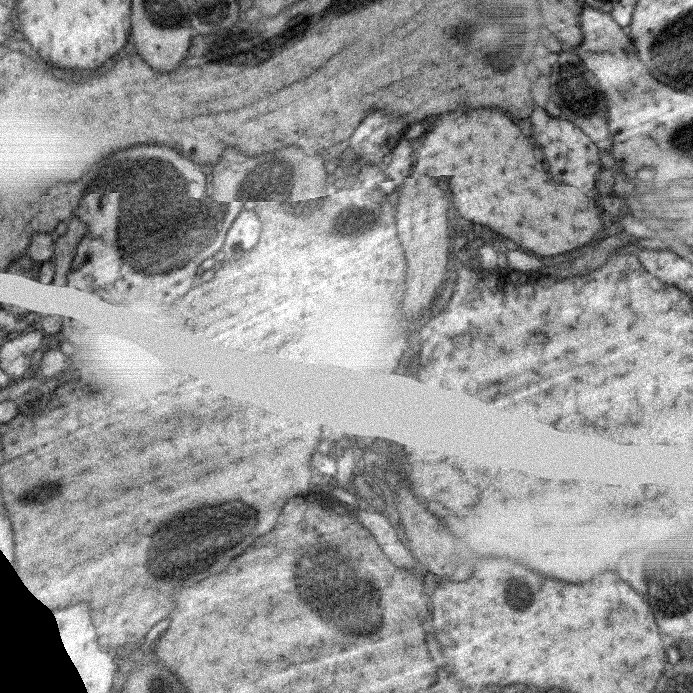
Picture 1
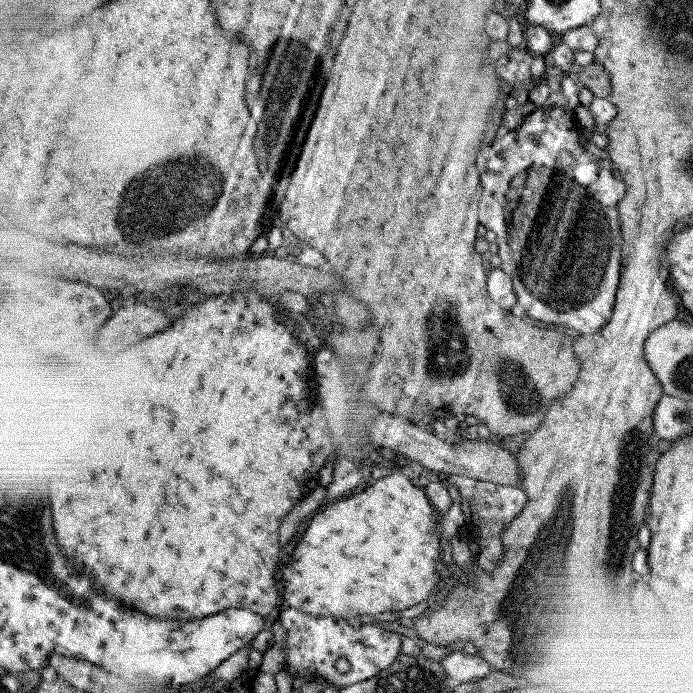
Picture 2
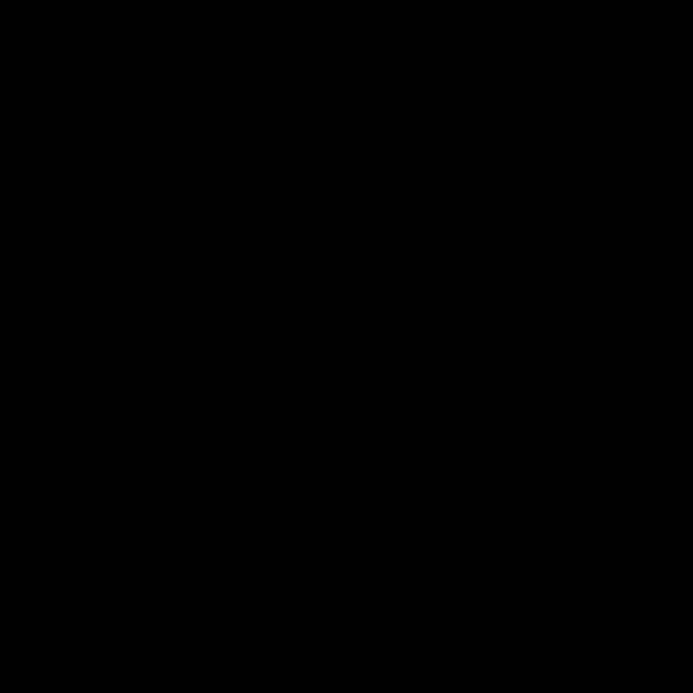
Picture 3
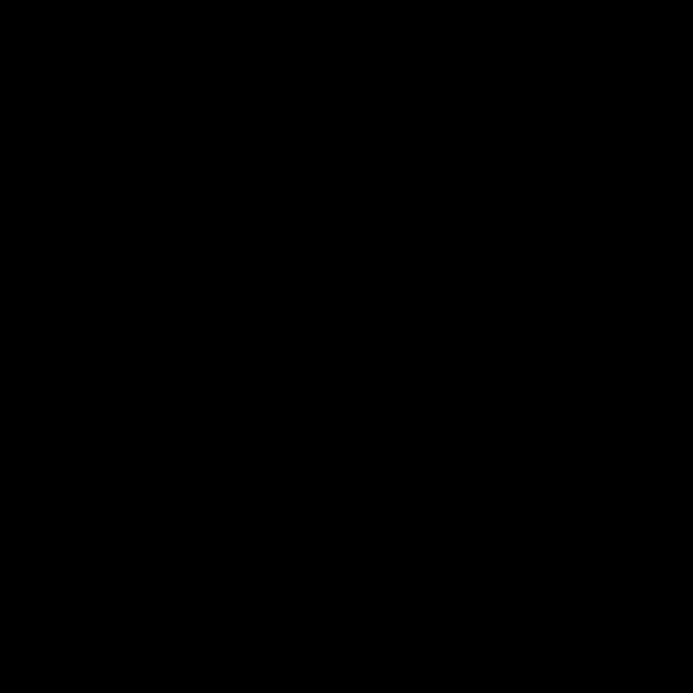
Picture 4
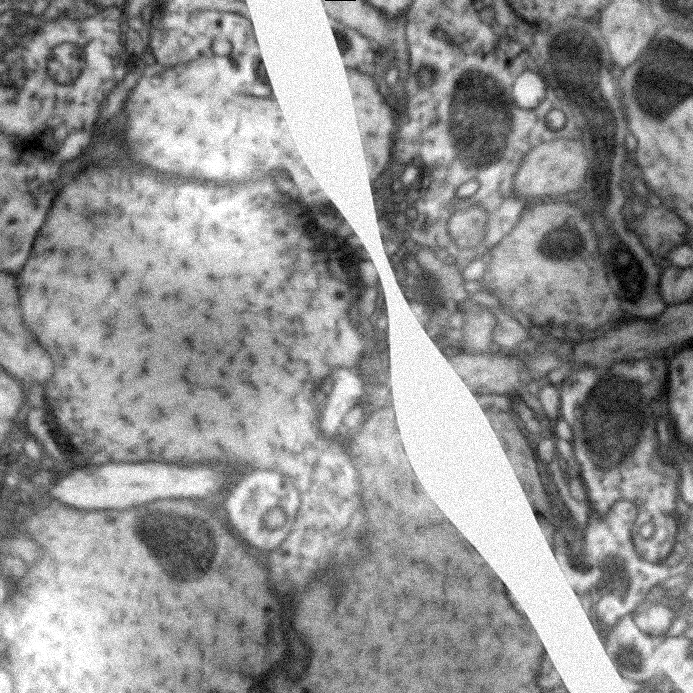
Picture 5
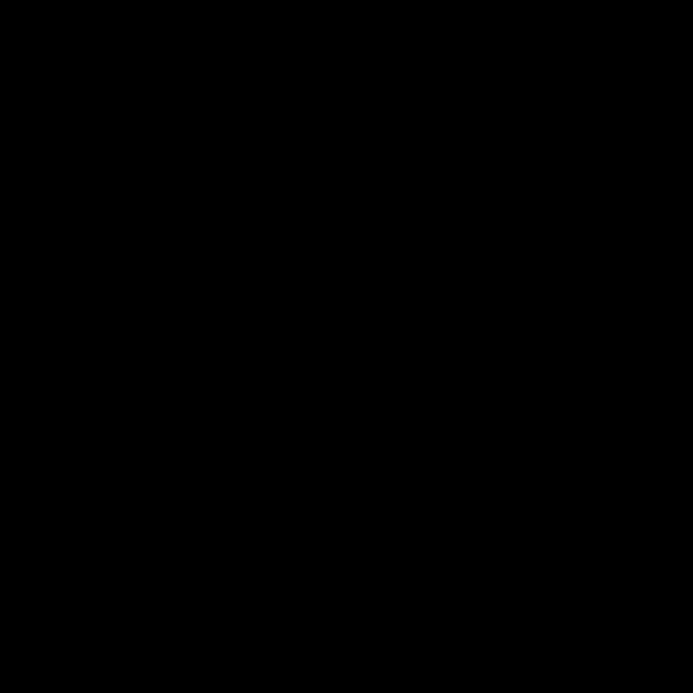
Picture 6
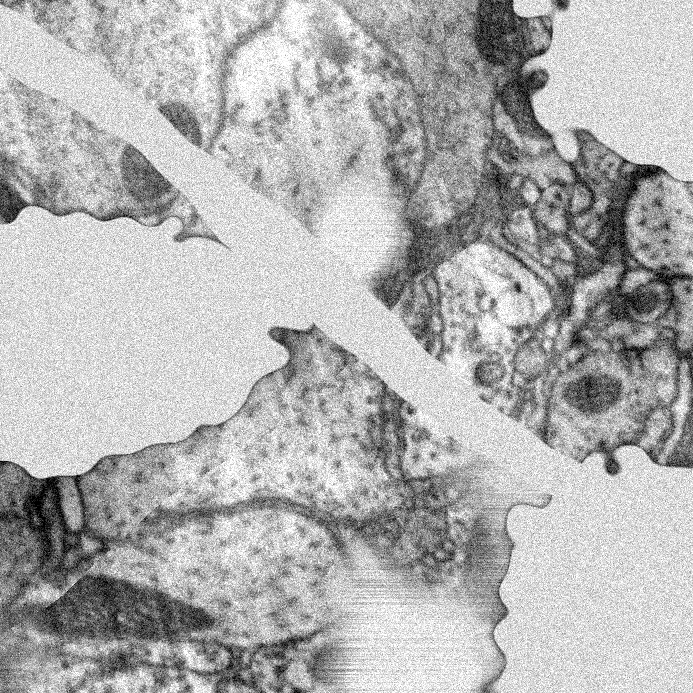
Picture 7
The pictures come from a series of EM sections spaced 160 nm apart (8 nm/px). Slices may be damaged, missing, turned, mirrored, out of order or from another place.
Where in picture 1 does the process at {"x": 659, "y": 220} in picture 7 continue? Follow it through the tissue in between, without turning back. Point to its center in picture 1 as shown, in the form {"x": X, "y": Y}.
{"x": 75, "y": 8}

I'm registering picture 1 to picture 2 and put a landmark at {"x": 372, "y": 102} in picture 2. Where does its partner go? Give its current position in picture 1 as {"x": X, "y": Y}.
{"x": 142, "y": 468}

